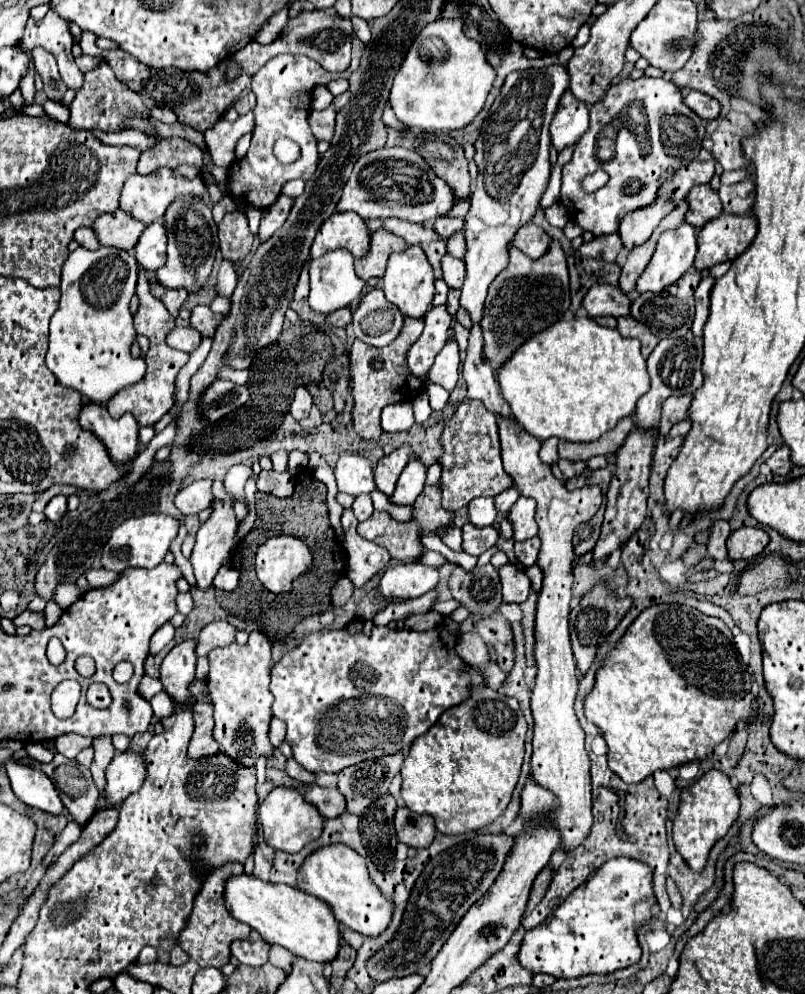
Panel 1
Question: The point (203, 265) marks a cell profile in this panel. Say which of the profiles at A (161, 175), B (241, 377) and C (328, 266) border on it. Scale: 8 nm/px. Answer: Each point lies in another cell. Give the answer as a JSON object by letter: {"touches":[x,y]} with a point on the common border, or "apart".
{"A":{"touches":[176,199]},"B":"apart","C":"apart"}

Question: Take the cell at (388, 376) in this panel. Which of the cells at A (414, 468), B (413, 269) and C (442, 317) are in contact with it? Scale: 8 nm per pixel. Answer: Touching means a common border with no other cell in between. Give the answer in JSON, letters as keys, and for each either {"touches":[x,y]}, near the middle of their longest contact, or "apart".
{"A":"apart","B":{"touches":[413,317]},"C":{"touches":[406,359]}}

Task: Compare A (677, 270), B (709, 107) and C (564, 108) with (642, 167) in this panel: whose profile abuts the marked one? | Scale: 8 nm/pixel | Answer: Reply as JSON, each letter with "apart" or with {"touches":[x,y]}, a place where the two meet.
{"A":"apart","B":{"touches":[693,110]},"C":{"touches":[587,128]}}

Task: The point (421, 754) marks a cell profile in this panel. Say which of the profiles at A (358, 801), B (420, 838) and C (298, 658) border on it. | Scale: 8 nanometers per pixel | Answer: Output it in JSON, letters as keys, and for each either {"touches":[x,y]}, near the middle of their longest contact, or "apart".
{"A":{"touches":[401,764]},"B":{"touches":[423,813]},"C":{"touches":[440,715]}}

